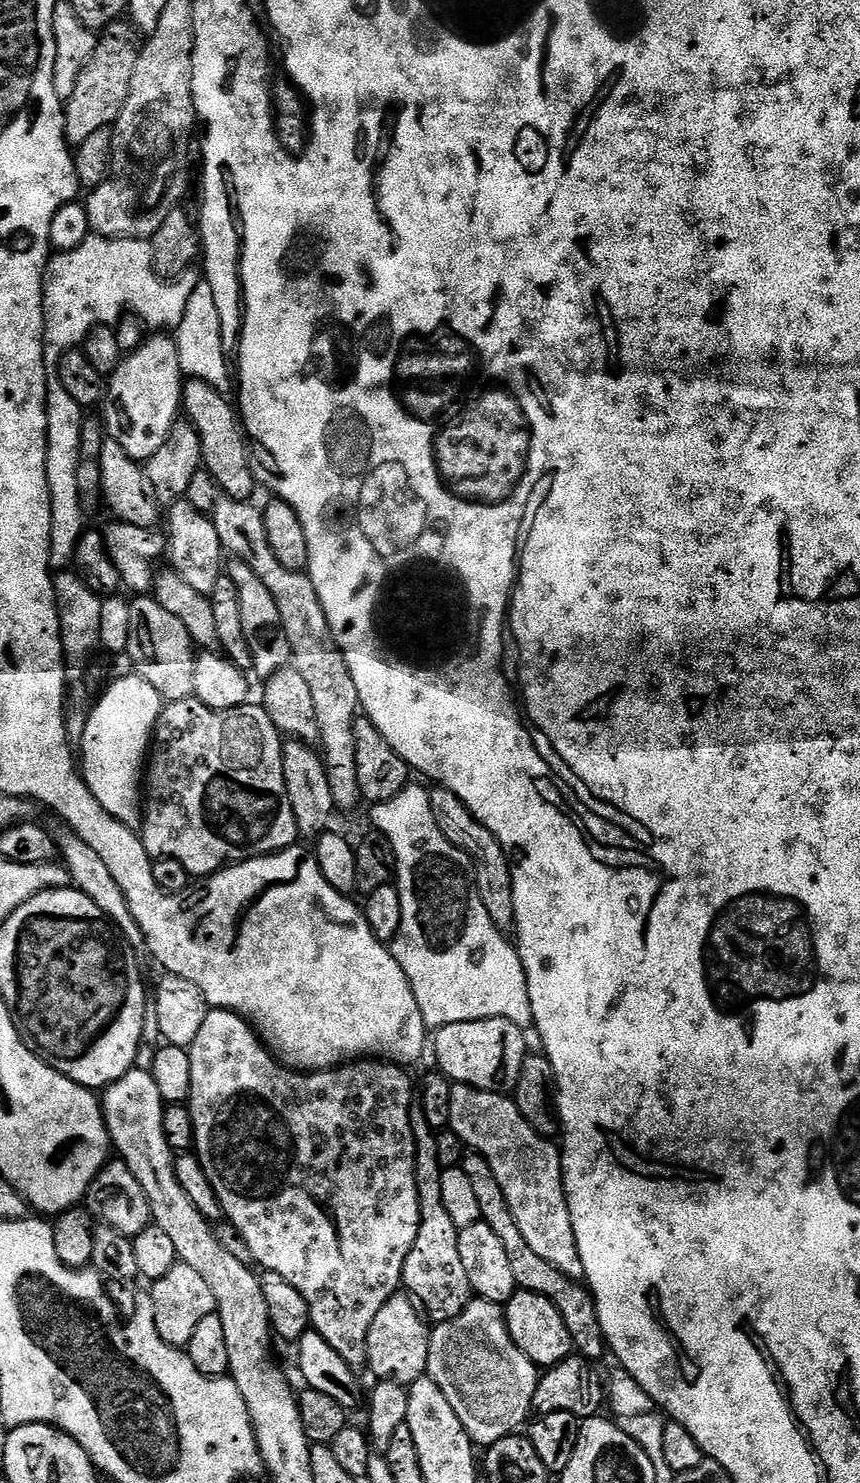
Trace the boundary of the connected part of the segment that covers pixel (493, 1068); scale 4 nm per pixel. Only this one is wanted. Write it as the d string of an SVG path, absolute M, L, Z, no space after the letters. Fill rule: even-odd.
M495 1016L489 1020L471 1020L470 1022L454 1022L444 1028L437 1028L434 1032L434 1044L436 1040L436 1064L435 1067L443 1072L449 1080L457 1084L469 1084L472 1088L497 1091L504 1080L504 1075L515 1078L520 1075L520 1067L524 1065L526 1049L524 1049L525 1033L514 1022L503 1020Z

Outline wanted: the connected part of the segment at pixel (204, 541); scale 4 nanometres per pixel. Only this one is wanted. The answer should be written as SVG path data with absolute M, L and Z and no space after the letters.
M186 498L176 500L166 512L166 536L168 539L168 560L171 569L196 593L210 596L217 585L217 578L224 572L224 551L217 528L211 517L192 506Z

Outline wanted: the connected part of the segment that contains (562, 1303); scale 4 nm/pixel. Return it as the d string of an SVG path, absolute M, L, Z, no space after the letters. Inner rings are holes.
M479 1154L465 1155L462 1167L466 1178L470 1178L470 1183L474 1186L481 1221L488 1224L490 1230L494 1230L494 1234L502 1238L502 1246L506 1246L510 1267L514 1269L517 1289L550 1298L550 1302L554 1302L554 1306L562 1314L566 1322L566 1330L570 1330L573 1349L589 1362L602 1359L604 1352L606 1356L606 1341L591 1291L583 1283L574 1282L573 1277L562 1274L548 1262L538 1258L538 1254L534 1254L534 1250L526 1246L526 1238L522 1238L518 1230L516 1219L513 1218L512 1211L508 1209L506 1194L502 1194L502 1186L498 1186L498 1178L494 1178L494 1170L490 1170L487 1158Z

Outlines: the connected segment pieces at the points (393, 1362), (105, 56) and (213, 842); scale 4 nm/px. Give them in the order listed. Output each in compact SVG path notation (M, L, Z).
M407 1295L391 1296L386 1306L382 1306L378 1314L374 1314L374 1322L370 1322L370 1330L366 1338L367 1371L372 1371L377 1381L392 1380L403 1386L411 1386L414 1381L427 1373L429 1335L429 1325L419 1307Z
M117 22L103 29L96 41L96 49L78 74L74 94L63 105L64 138L69 145L79 146L94 134L94 130L102 130L115 125L120 117L122 106L126 106L126 98L130 94L130 78L134 78L134 66L138 55L138 44L132 41L134 32L127 23Z
M195 698L165 703L150 745L150 759L146 764L146 791L142 796L142 839L149 856L153 860L172 858L174 862L186 866L189 877L207 878L230 864L240 864L243 860L252 860L255 856L271 856L283 848L293 847L300 831L294 822L294 810L290 810L290 798L286 794L286 778L282 774L283 753L282 734L274 726L274 722L270 722L266 710L259 703L249 702L242 708L231 708L225 712L215 712L213 708L206 707L201 700Z

